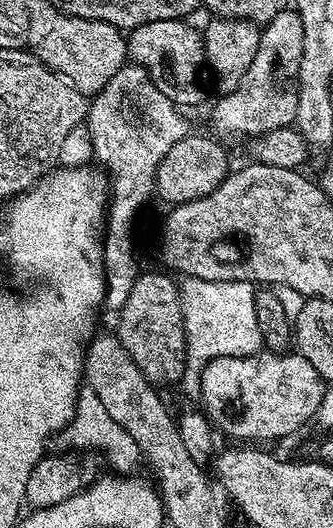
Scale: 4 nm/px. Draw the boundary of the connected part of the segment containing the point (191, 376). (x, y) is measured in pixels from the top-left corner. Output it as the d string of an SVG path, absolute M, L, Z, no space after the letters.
M185 277L180 280L181 312L185 318L184 386L196 388L205 364L219 357L255 355L262 350L259 321L255 321L255 287L252 283L208 283Z

